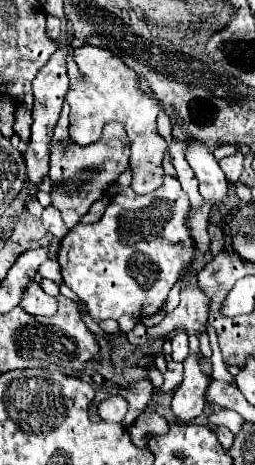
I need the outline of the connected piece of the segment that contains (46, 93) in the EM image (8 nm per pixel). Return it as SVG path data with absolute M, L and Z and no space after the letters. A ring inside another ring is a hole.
M58 47L58 53L52 55L50 63L46 67L42 67L42 71L38 71L36 79L34 79L34 109L32 109L32 137L30 137L30 143L28 143L28 151L24 155L26 159L26 165L28 165L28 177L30 177L30 183L34 185L34 189L38 185L42 185L42 181L46 179L46 173L48 173L48 145L50 145L50 139L52 139L52 129L60 117L60 111L62 111L62 103L64 103L64 97L68 93L68 77L66 77L66 49L64 47Z

